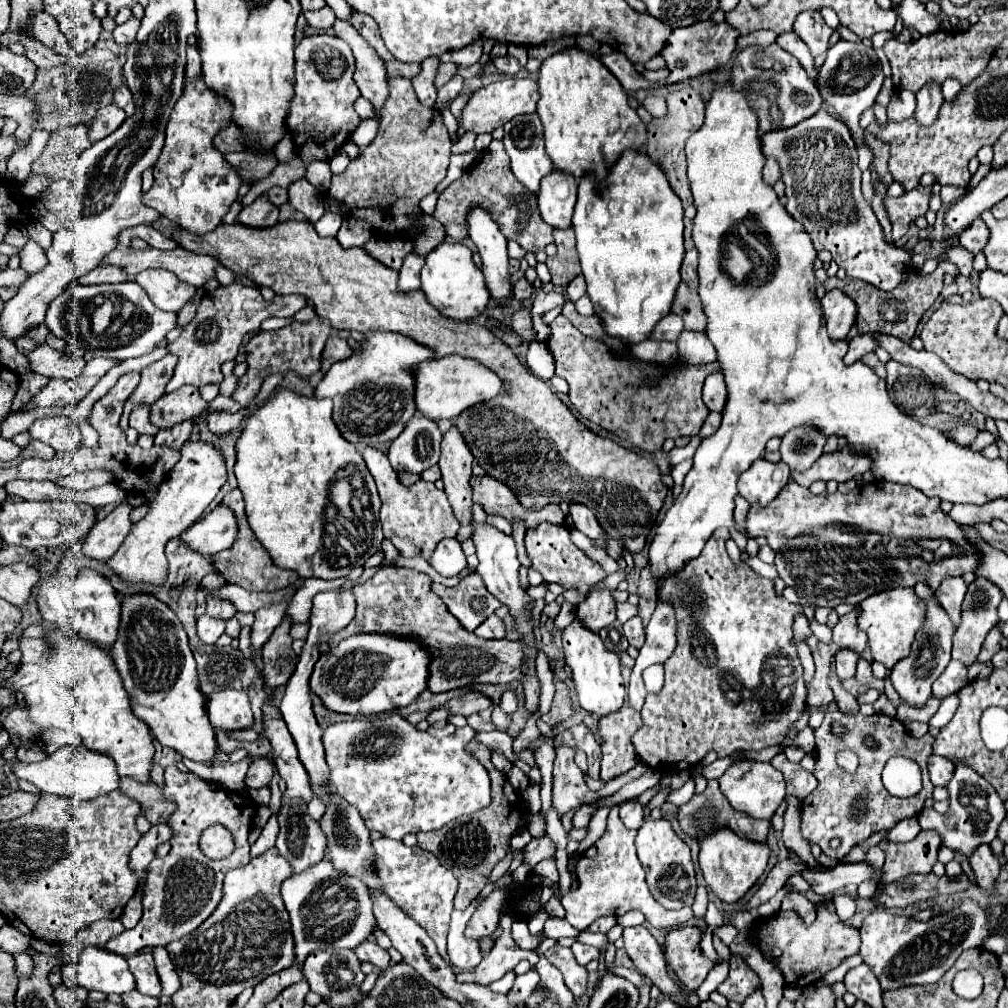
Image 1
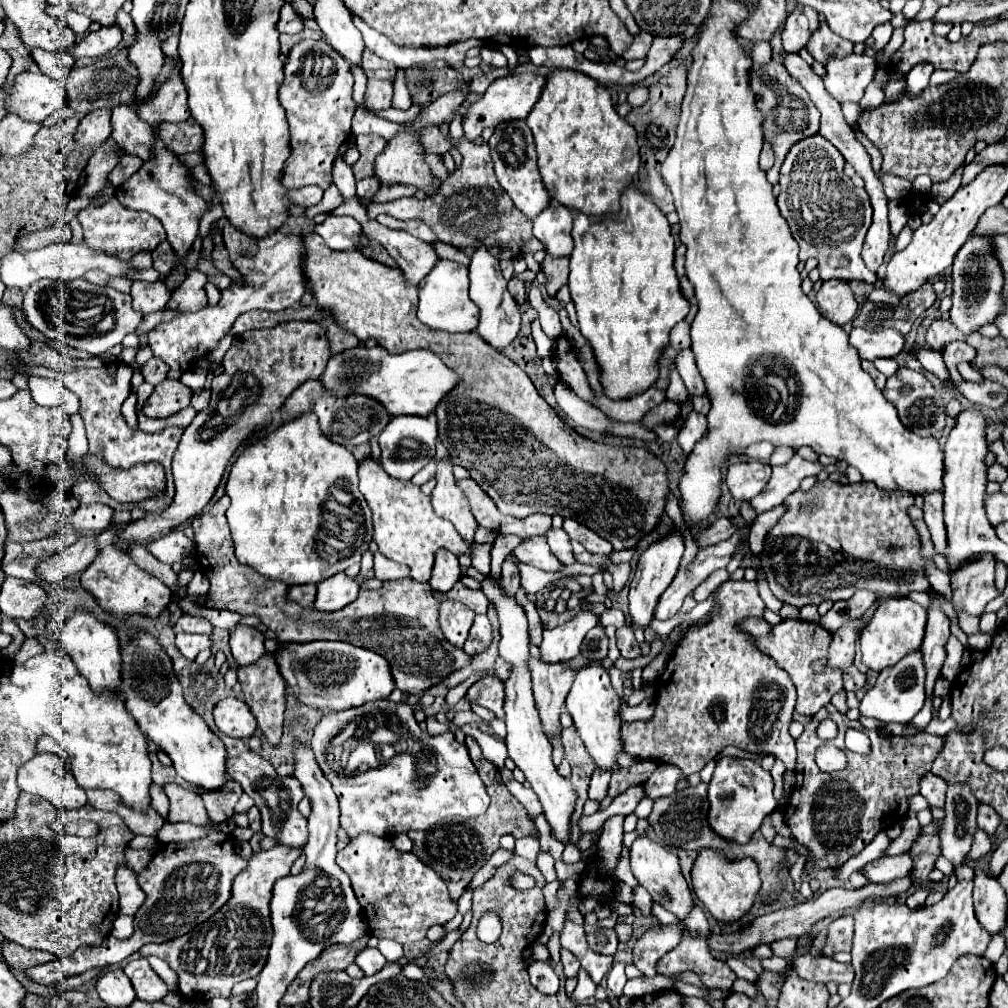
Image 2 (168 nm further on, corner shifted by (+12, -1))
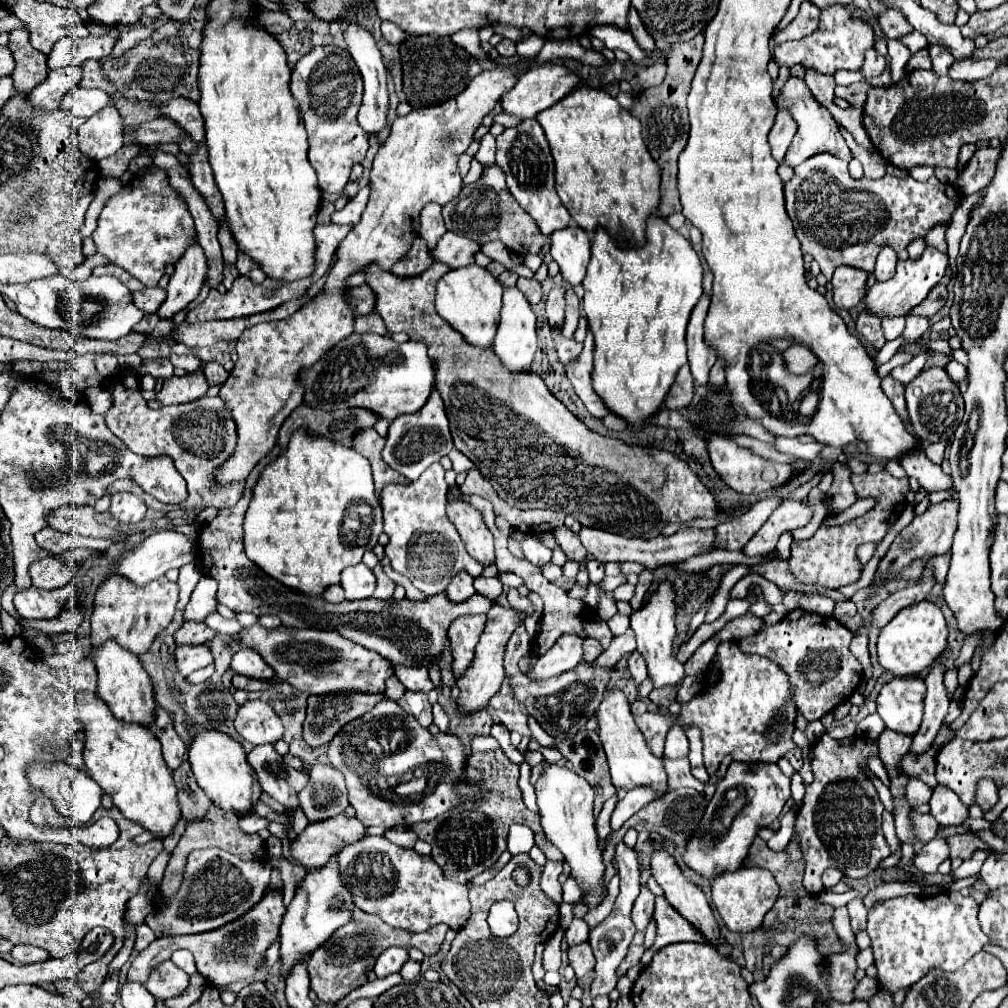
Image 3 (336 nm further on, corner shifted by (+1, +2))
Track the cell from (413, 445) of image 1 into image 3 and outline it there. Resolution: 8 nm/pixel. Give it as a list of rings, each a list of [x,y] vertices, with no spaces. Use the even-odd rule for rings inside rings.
[[[434,389],[428,403],[410,415],[400,415],[394,419],[394,423],[388,429],[386,437],[386,447],[382,451],[384,461],[398,473],[402,473],[406,479],[414,481],[418,479],[432,463],[440,461],[440,457],[448,455],[450,449],[454,447],[450,429],[448,429],[448,419],[444,411],[444,403],[440,399],[440,393]]]

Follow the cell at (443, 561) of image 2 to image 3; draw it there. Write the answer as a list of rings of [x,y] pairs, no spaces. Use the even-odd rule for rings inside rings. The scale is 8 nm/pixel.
[[[462,571],[462,575],[456,575],[456,579],[452,579],[452,583],[448,585],[448,591],[446,591],[448,599],[452,599],[452,601],[464,601],[474,593],[476,591],[472,587],[472,577],[464,571]]]

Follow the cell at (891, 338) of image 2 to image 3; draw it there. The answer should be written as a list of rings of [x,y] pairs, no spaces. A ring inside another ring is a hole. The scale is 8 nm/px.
[[[908,315],[906,317],[906,329],[902,333],[902,337],[912,343],[912,341],[918,341],[920,335],[924,335],[928,331],[928,319],[926,317],[914,317],[914,315]]]

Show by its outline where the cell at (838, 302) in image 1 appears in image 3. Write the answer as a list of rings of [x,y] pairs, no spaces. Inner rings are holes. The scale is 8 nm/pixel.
[[[838,267],[832,277],[832,293],[834,293],[834,305],[838,309],[854,309],[866,295],[866,277],[868,273],[854,269],[854,267]]]

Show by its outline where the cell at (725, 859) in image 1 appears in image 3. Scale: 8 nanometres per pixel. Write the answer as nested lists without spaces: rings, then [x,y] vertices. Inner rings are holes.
[[[740,867],[736,871],[724,871],[724,875],[718,875],[712,881],[712,901],[728,929],[738,933],[754,931],[762,923],[766,911],[774,905],[776,897],[778,897],[776,879],[772,877],[772,873],[760,867]]]

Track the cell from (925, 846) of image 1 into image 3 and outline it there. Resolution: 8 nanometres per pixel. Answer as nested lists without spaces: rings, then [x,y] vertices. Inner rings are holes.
[[[954,835],[948,837],[948,847],[950,847],[950,859],[968,859],[976,849],[990,849],[986,843],[982,843],[974,835]]]

